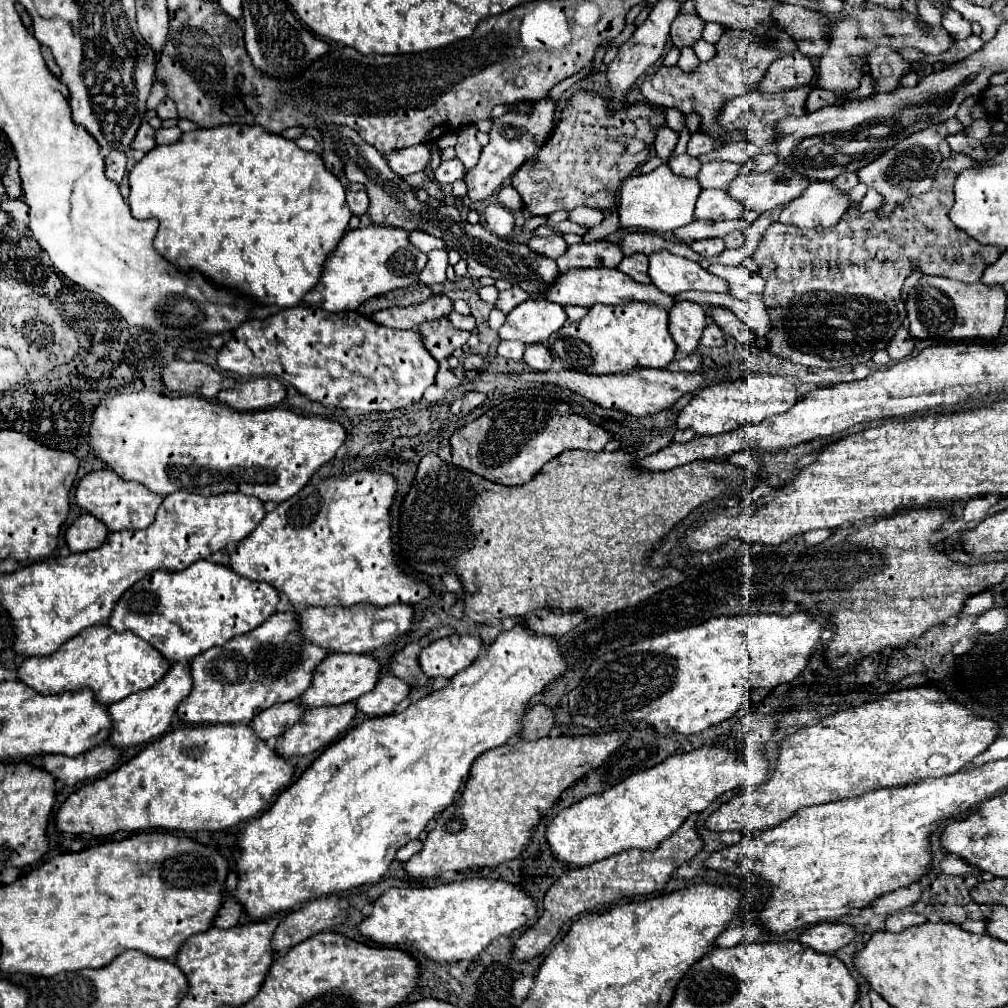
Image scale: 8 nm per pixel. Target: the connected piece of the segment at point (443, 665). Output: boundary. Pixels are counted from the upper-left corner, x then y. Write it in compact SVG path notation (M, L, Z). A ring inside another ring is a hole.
M451 634L423 648L419 654L419 664L429 678L453 678L457 672L471 666L473 660L481 654L481 650L481 636Z

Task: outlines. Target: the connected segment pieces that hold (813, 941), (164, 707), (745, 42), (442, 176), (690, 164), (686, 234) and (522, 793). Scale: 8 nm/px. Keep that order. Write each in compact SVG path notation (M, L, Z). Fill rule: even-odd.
M821 922L815 926L809 926L799 942L811 946L817 952L825 952L825 954L833 954L835 950L851 944L855 940L857 932L851 924L843 924L843 922Z
M173 662L171 670L151 688L143 690L143 692L135 692L123 700L119 700L117 704L109 706L109 714L113 718L113 732L109 736L113 746L119 748L129 748L129 746L137 746L137 744L147 744L159 736L163 736L169 726L173 716L177 714L179 704L183 702L183 698L187 698L191 694L193 688L193 678L191 678L191 666L185 662Z
M725 30L715 48L717 54L711 60L699 64L693 72L683 72L679 66L669 66L669 68L661 66L659 72L651 74L643 82L641 94L649 104L675 108L685 116L697 112L701 116L699 132L717 136L719 146L723 146L729 142L729 132L721 128L721 124L717 122L721 108L725 106L727 100L733 100L747 92L757 92L757 84L763 80L769 64L767 64L767 46L763 46L757 36L745 30Z
M457 158L441 162L437 166L437 170L435 170L435 180L443 182L443 184L451 184L451 182L463 178L463 176L465 176L465 168L463 168L463 164Z
M681 154L677 158L671 158L669 166L671 166L673 174L683 176L683 178L697 178L699 170L701 170L701 162L689 154Z
M743 218L731 220L731 222L707 222L707 220L693 220L687 226L673 230L679 242L691 244L695 240L705 240L705 238L723 238L731 230L745 230L747 222Z
M629 732L611 734L559 736L539 740L511 740L487 754L481 754L473 766L465 790L453 806L443 810L435 828L427 834L423 850L415 854L405 870L414 880L439 877L443 872L472 871L517 858L531 842L533 832L543 816L573 782L589 770L599 768L607 756L629 740Z

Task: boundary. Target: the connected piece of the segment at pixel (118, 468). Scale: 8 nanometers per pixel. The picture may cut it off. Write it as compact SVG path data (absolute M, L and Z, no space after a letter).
M141 390L101 400L93 412L89 444L95 454L107 462L125 480L135 480L159 496L185 490L201 496L241 492L257 496L261 502L281 504L297 494L311 476L329 462L345 442L345 428L319 416L299 416L289 410L273 408L261 412L237 412L223 404L195 396L169 398L157 392Z

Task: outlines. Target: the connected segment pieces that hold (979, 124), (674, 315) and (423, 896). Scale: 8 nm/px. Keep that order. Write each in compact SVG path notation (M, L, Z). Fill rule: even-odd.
M975 120L971 126L967 126L963 130L963 134L967 138L975 138L975 140L985 140L991 134L991 122L989 120Z
M675 302L669 310L669 332L685 356L699 346L705 326L705 312L695 302Z
M475 876L461 882L439 884L439 886L391 888L375 902L373 912L359 924L359 930L363 936L385 946L401 946L407 950L415 948L437 962L457 962L457 960L477 958L493 940L521 928L535 914L537 914L537 906L533 896L521 890L517 884Z

